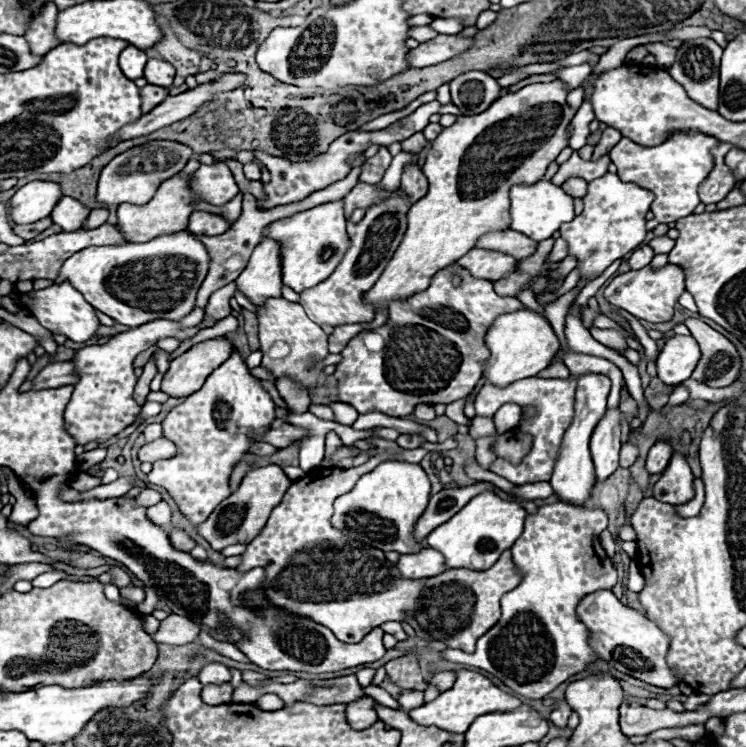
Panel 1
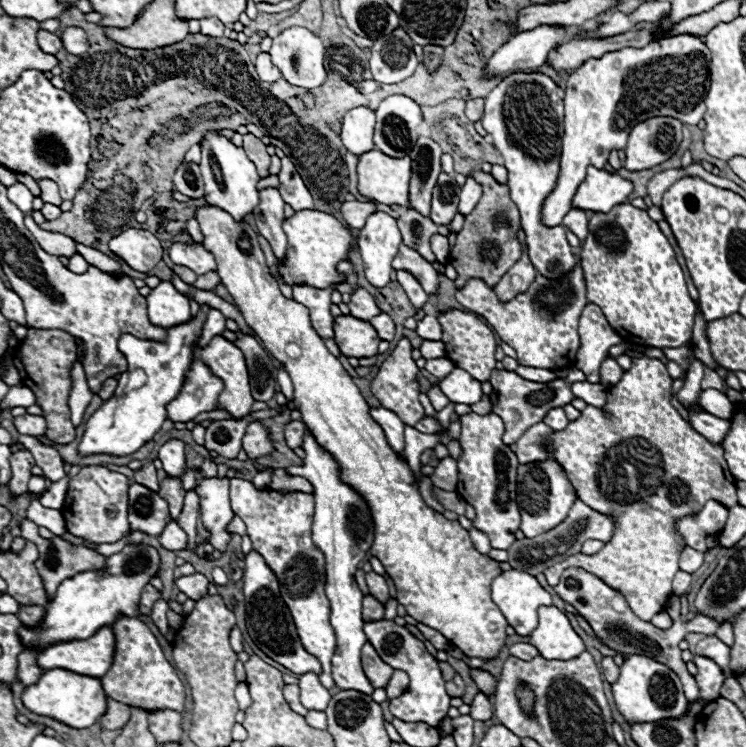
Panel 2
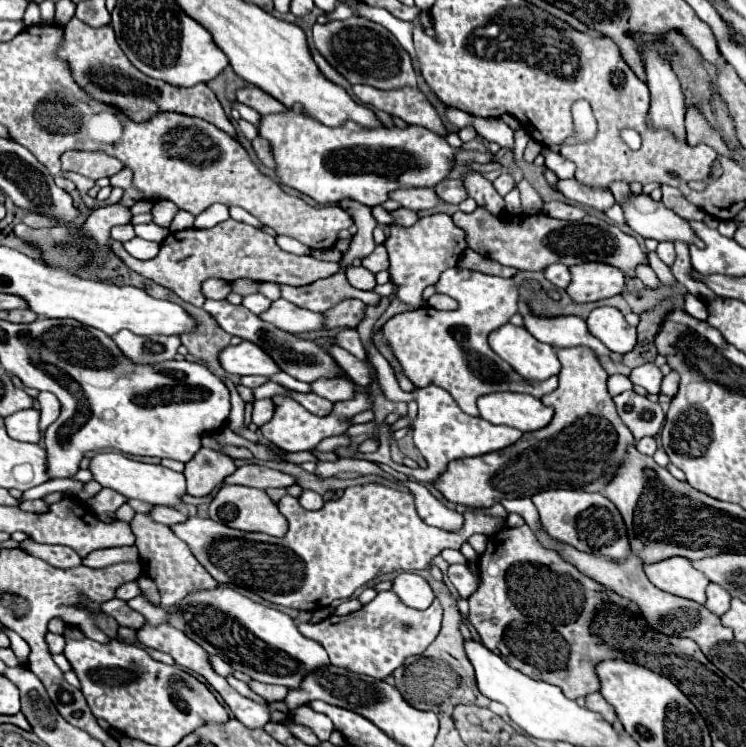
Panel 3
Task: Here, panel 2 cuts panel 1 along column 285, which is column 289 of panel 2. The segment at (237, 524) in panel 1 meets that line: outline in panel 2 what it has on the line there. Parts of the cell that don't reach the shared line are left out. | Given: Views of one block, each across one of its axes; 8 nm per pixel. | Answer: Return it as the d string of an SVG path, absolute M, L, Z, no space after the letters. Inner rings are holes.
M278 470L278 472L276 472L276 476L274 476L272 482L270 482L270 488L272 488L272 490L280 490L280 494L290 494L292 490L308 494L312 494L313 492L313 488L306 478L302 478L302 476L292 476L292 474L288 474L286 470Z

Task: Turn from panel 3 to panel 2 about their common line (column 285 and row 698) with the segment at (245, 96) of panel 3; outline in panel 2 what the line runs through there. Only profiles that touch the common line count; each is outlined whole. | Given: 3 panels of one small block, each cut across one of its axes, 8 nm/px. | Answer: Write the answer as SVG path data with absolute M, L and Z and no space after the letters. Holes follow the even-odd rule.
M108 698L108 714L104 714L104 718L100 718L102 728L116 730L116 728L126 726L128 720L130 720L130 706L116 704L112 698Z

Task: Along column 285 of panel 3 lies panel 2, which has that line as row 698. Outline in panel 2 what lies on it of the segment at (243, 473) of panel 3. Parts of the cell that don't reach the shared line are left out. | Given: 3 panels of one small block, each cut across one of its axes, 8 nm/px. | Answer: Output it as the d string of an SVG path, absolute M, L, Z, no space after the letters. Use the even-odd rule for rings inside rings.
M478 692L478 694L474 696L474 700L472 700L472 704L470 704L470 716L472 716L474 720L482 720L482 722L494 716L492 704L490 704L490 700L488 700L482 692Z

